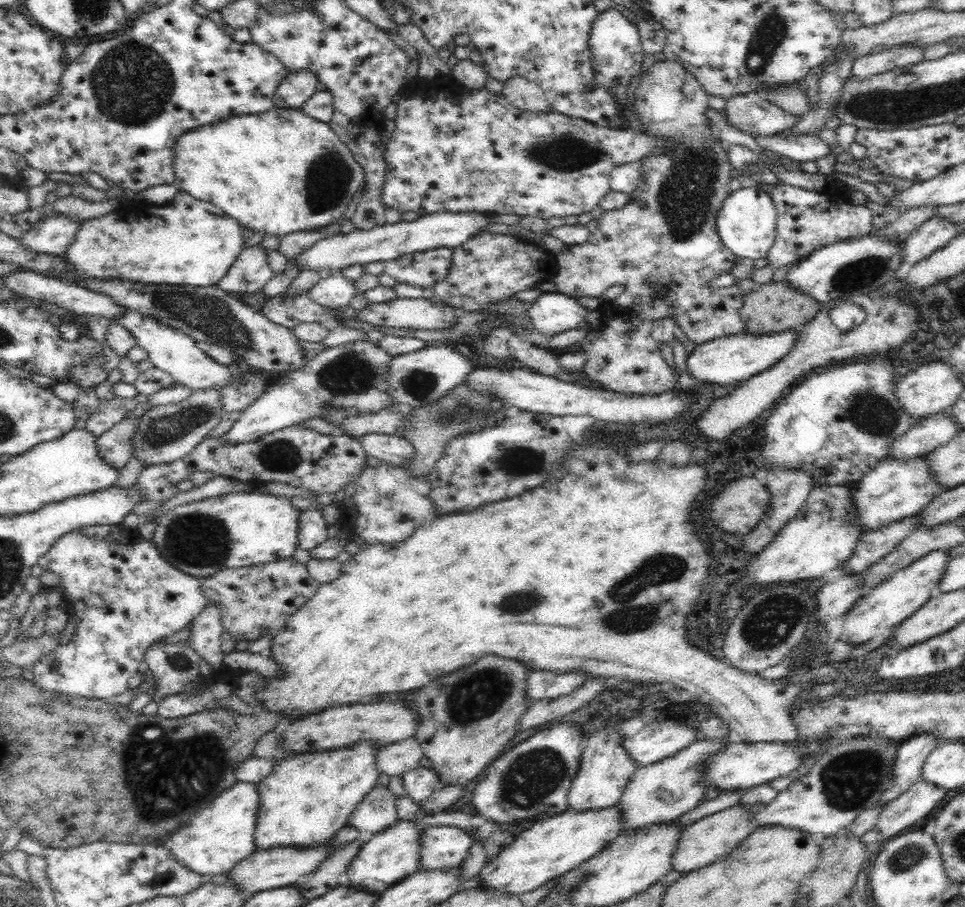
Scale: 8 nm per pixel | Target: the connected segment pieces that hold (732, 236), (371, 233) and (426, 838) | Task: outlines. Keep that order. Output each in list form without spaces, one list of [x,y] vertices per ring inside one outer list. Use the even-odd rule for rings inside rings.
[[[757,185],[731,192],[723,202],[722,209],[716,216],[716,230],[722,242],[740,258],[758,260],[768,256],[775,243],[777,211],[772,205],[769,193]]]
[[[438,212],[432,215],[418,217],[414,221],[400,221],[376,226],[372,230],[354,230],[348,234],[338,234],[326,240],[320,240],[306,252],[296,256],[291,264],[300,263],[304,269],[326,269],[330,272],[340,272],[348,264],[368,264],[382,260],[394,260],[400,255],[412,254],[428,249],[453,249],[471,238],[484,233],[490,226],[490,220],[495,214],[482,212]]]
[[[456,826],[425,828],[422,838],[420,869],[462,866],[473,844],[473,836]]]

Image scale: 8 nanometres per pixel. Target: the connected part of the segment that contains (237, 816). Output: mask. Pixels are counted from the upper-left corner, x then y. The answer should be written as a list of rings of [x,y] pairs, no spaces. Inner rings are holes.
[[[236,781],[212,802],[193,814],[180,830],[173,831],[166,847],[192,871],[206,877],[228,873],[238,862],[248,858],[256,848],[256,820],[260,807],[260,791],[256,783]]]

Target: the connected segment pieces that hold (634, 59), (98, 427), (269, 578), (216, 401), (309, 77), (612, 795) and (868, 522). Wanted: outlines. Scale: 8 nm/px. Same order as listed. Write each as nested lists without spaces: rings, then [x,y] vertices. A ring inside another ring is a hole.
[[[613,7],[599,13],[598,18],[594,20],[588,45],[595,60],[596,83],[610,88],[628,84],[630,78],[639,73],[647,56],[637,26]]]
[[[135,398],[100,399],[98,409],[86,419],[86,429],[97,438],[113,428],[122,419],[127,418],[130,412],[137,409]]]
[[[293,557],[268,564],[224,568],[214,576],[202,579],[202,589],[208,597],[208,604],[218,603],[222,609],[222,628],[230,631],[236,642],[252,642],[267,632],[278,632],[288,618],[304,606],[318,590],[319,582],[312,578],[306,564]]]
[[[208,387],[202,390],[193,390],[190,396],[178,404],[156,406],[142,416],[139,430],[135,437],[134,452],[146,466],[152,464],[170,464],[190,454],[204,438],[218,428],[219,424],[226,419],[225,407],[222,403],[222,387]]]
[[[310,70],[289,71],[276,89],[273,98],[275,106],[301,108],[318,90],[318,82],[318,75]]]
[[[620,717],[606,721],[602,728],[590,736],[585,737],[581,749],[581,763],[570,792],[568,792],[568,803],[576,810],[601,809],[618,804],[625,786],[630,782],[632,775],[639,767],[632,755],[624,749],[622,726],[624,721]]]
[[[926,456],[920,458],[888,458],[870,470],[851,490],[854,515],[865,533],[882,528],[895,520],[920,513],[934,498],[944,494],[946,487],[937,481]]]

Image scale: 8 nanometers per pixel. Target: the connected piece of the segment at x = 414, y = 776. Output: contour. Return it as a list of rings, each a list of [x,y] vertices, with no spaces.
[[[419,765],[401,775],[408,797],[412,797],[417,803],[422,803],[430,798],[432,793],[440,787],[440,777],[434,768],[426,768]]]

